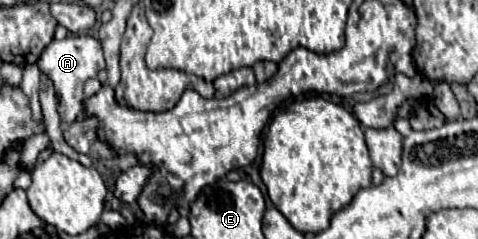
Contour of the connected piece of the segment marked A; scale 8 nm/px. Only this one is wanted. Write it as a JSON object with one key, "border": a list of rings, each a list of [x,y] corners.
{"border":[[[66,36],[64,40],[52,40],[44,50],[42,72],[54,82],[58,96],[58,114],[64,122],[72,124],[84,112],[84,84],[90,78],[96,78],[98,70],[106,68],[100,42],[92,36]]]}

